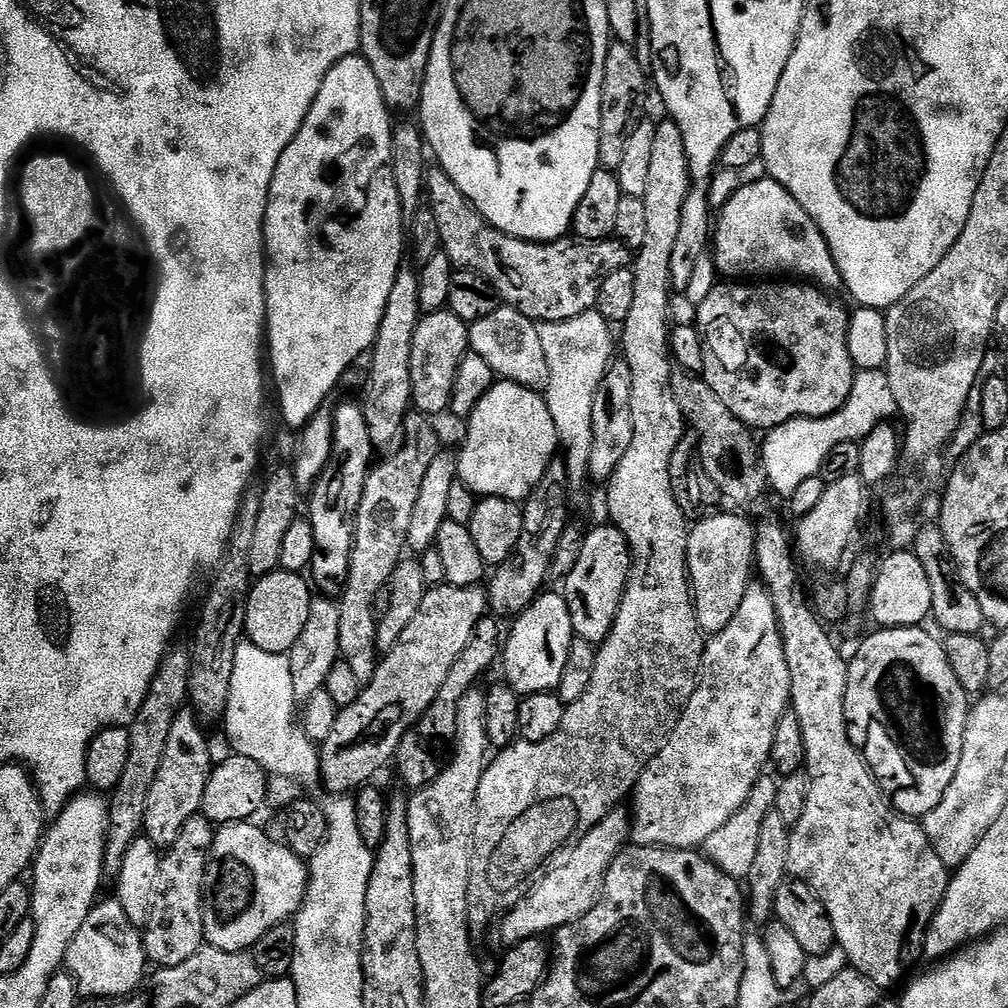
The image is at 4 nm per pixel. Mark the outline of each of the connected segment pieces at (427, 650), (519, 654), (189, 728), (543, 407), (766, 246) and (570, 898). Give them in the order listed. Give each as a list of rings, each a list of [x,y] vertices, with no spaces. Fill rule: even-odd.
[[[447,582],[429,587],[426,598],[422,598],[422,606],[418,606],[418,614],[406,626],[402,638],[392,649],[383,653],[376,666],[372,680],[361,687],[358,698],[350,702],[350,706],[340,709],[338,722],[330,730],[330,735],[319,745],[320,779],[328,794],[352,794],[365,787],[384,767],[391,765],[396,758],[398,742],[406,733],[413,731],[426,714],[430,702],[438,698],[438,690],[442,690],[442,682],[446,682],[446,674],[454,666],[454,661],[466,650],[466,642],[470,642],[470,634],[474,634],[474,626],[483,616],[489,615],[488,594],[483,587],[454,586]]]
[[[545,591],[535,602],[511,621],[512,629],[507,629],[502,644],[503,679],[520,693],[521,697],[539,692],[556,692],[562,682],[562,672],[570,655],[574,637],[570,610],[559,591]]]
[[[185,710],[174,718],[174,726],[170,726],[170,739],[166,742],[166,754],[162,754],[162,766],[158,766],[158,778],[154,778],[154,786],[150,786],[150,802],[146,806],[143,835],[156,845],[157,849],[167,850],[182,834],[182,826],[190,822],[192,816],[200,812],[202,794],[206,794],[206,782],[214,767],[208,749],[209,737],[204,734],[201,721],[195,712]]]
[[[509,380],[493,383],[482,402],[467,417],[468,437],[464,449],[458,452],[458,478],[477,497],[497,496],[523,502],[536,489],[552,461],[558,456],[558,441],[554,430],[554,418],[550,418],[548,401],[541,393]]]
[[[765,178],[738,190],[717,216],[720,217],[714,220],[714,257],[721,277],[772,278],[775,272],[789,272],[789,277],[815,282],[825,290],[841,287],[840,271],[826,238],[810,214],[777,180]]]
[[[620,806],[613,808],[606,818],[602,818],[602,822],[598,822],[598,826],[588,829],[575,843],[562,847],[547,861],[549,872],[529,890],[528,896],[522,897],[517,904],[513,903],[503,913],[499,924],[500,940],[504,946],[543,937],[543,932],[555,933],[556,929],[574,923],[595,906],[608,868],[630,840],[630,816],[622,809]]]

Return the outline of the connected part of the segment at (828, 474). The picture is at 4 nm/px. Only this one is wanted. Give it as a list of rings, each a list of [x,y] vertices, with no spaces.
[[[879,368],[857,371],[850,398],[834,414],[788,420],[771,429],[765,435],[768,437],[763,437],[764,469],[768,475],[769,489],[773,493],[776,491],[780,498],[786,498],[794,494],[806,478],[820,475],[825,485],[830,485],[838,482],[838,478],[857,475],[862,462],[862,450],[857,442],[870,434],[874,426],[891,421],[896,415],[894,390],[890,390],[887,371]]]

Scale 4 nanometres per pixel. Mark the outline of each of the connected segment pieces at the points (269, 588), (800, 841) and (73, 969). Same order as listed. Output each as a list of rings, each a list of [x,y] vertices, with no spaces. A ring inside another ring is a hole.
[[[277,570],[271,572],[269,576],[259,577],[253,583],[252,593],[248,599],[244,627],[247,639],[254,646],[270,654],[279,656],[287,654],[294,646],[294,642],[298,642],[302,629],[306,626],[306,618],[310,618],[313,599],[313,589],[301,573]]]
[[[772,512],[766,513],[760,521],[757,519],[754,527],[755,571],[774,602],[782,646],[786,650],[786,666],[790,666],[790,708],[798,714],[798,722],[802,722],[802,742],[806,742],[804,763],[810,782],[806,810],[788,833],[788,871],[795,879],[806,882],[806,886],[818,894],[822,906],[826,906],[826,914],[830,914],[834,926],[836,944],[846,950],[849,965],[870,978],[876,988],[892,990],[900,979],[905,979],[904,967],[908,964],[912,939],[916,935],[917,939],[932,923],[944,900],[950,870],[942,858],[934,854],[934,846],[930,846],[930,838],[926,838],[923,823],[911,816],[903,816],[892,807],[872,775],[863,751],[850,742],[846,726],[848,660],[836,649],[831,634],[824,629],[827,627],[818,619],[810,603],[809,593],[800,585],[800,572],[796,569],[798,560],[789,529],[787,532],[783,522]]]
[[[114,898],[101,899],[96,907],[90,910],[86,922],[74,934],[74,942],[68,947],[66,971],[76,981],[76,990],[84,998],[127,998],[137,991],[144,980],[144,938],[141,929],[126,918],[126,910]]]

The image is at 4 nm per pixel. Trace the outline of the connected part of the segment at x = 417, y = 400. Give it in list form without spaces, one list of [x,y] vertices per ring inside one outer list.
[[[447,310],[421,315],[414,330],[414,342],[410,346],[412,407],[419,415],[437,418],[451,409],[458,362],[462,362],[464,355],[470,351],[469,327],[465,320],[458,318],[458,314]]]

